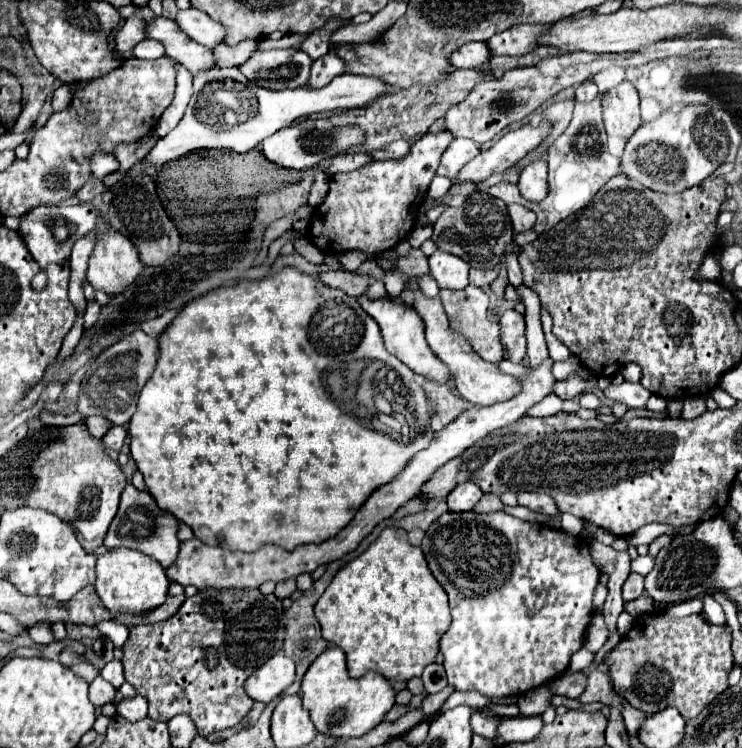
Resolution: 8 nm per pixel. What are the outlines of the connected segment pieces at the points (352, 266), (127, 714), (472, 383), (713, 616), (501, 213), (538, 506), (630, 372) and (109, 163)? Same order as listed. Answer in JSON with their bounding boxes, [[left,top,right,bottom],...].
[[336,252,366,272],[116,694,148,722],[410,278,520,404],[702,594,726,624],[434,192,514,268],[518,492,558,514],[620,362,640,382],[90,152,118,178]]

